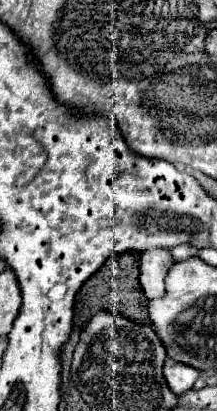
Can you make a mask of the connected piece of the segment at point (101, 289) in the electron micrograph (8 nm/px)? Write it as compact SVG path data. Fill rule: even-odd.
M116 255L110 257L78 291L76 295L76 321L74 325L78 329L84 329L84 325L98 313L98 311L110 311L114 315L122 315L130 321L136 321L140 325L148 325L148 313L146 313L146 297L140 291L138 285L138 257L136 255Z

